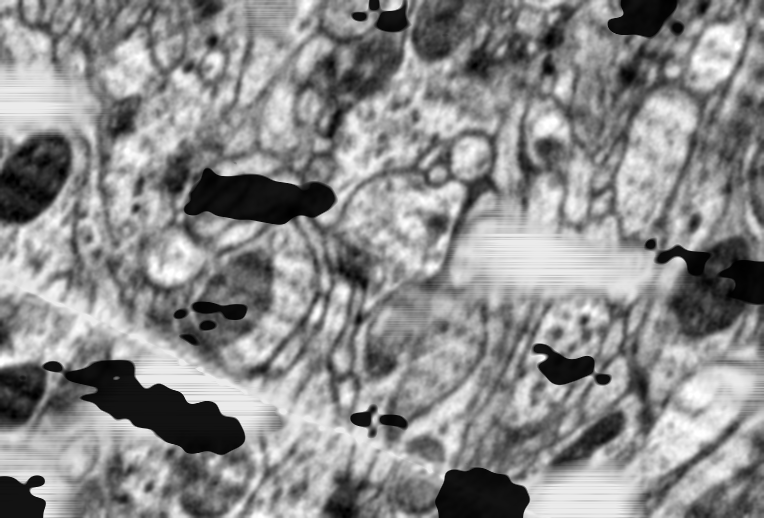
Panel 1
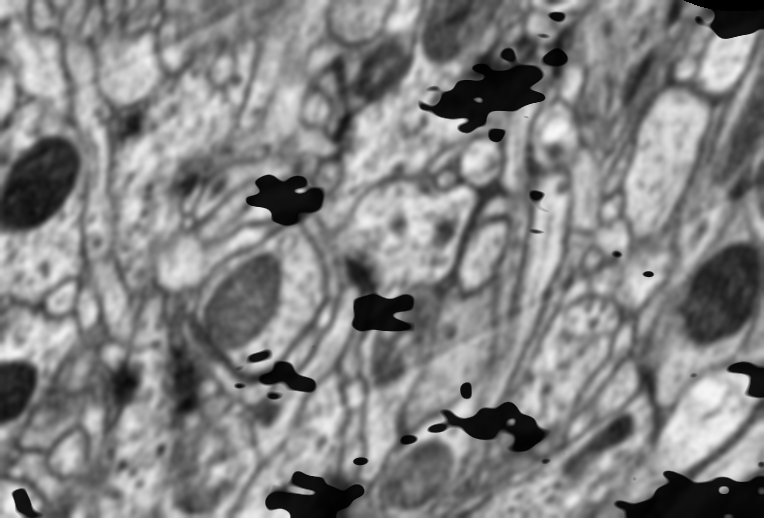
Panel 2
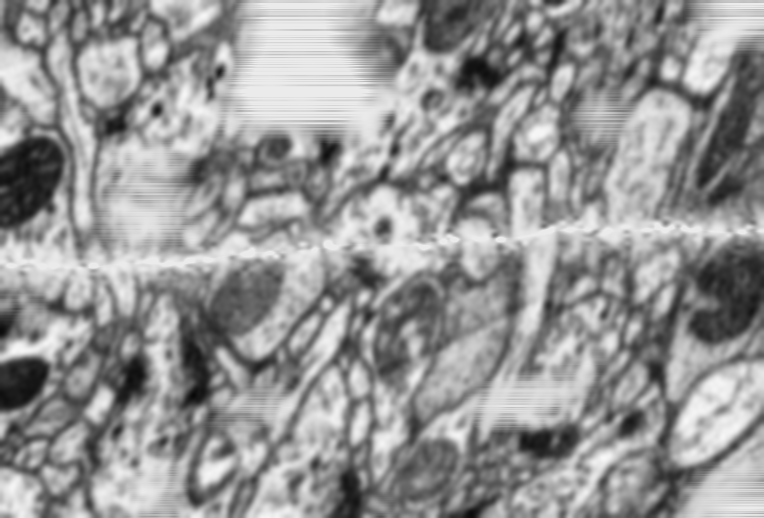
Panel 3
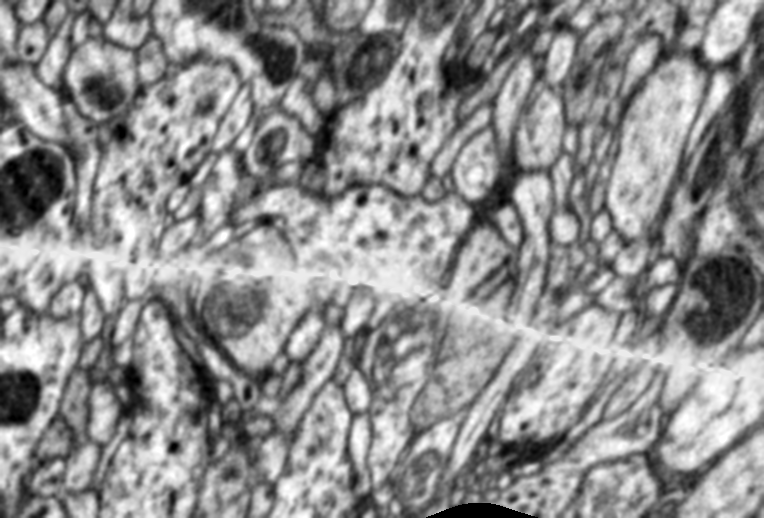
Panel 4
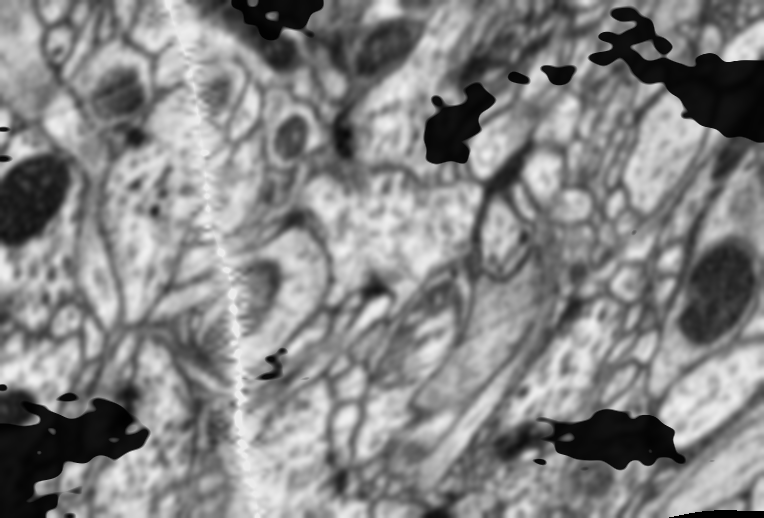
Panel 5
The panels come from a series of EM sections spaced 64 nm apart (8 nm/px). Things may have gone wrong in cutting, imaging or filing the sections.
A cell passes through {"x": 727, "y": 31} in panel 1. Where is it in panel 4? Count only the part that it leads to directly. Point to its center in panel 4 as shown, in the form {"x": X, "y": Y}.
{"x": 728, "y": 31}

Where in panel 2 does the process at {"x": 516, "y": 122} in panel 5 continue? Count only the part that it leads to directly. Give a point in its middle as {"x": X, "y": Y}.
{"x": 480, "y": 164}

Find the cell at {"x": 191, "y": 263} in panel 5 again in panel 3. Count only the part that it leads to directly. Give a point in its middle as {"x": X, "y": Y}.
{"x": 193, "y": 235}

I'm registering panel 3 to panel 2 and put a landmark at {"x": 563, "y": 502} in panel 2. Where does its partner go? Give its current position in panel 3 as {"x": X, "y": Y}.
{"x": 574, "y": 498}

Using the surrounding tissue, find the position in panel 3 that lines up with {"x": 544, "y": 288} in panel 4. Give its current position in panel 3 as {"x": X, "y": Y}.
{"x": 551, "y": 270}

